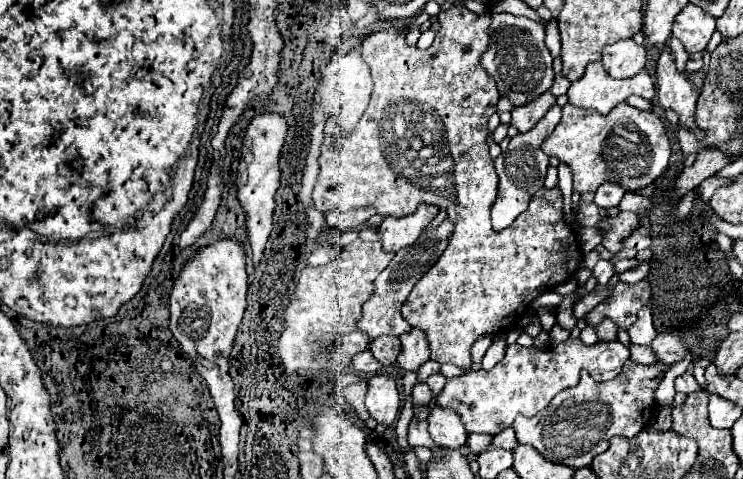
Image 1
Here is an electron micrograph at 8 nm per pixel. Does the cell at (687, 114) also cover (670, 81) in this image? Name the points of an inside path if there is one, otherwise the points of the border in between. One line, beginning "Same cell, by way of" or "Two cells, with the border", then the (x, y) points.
Same cell, by way of (678, 96)

